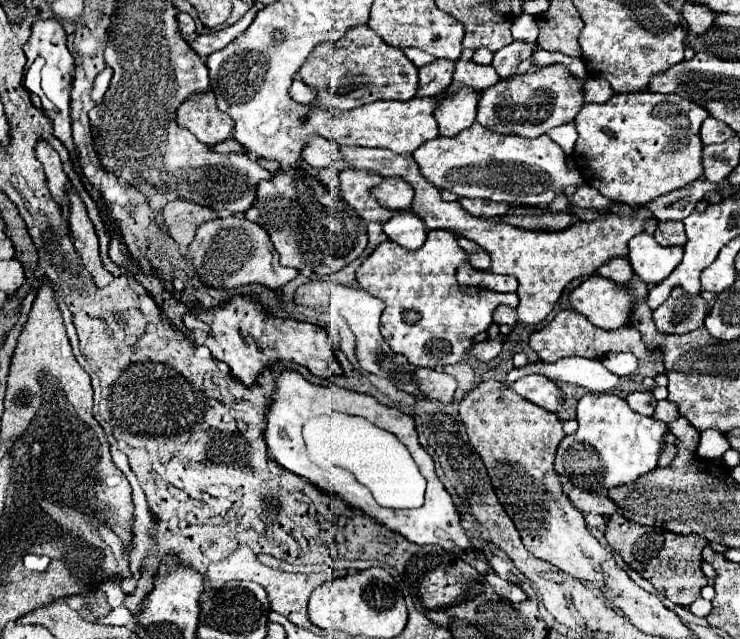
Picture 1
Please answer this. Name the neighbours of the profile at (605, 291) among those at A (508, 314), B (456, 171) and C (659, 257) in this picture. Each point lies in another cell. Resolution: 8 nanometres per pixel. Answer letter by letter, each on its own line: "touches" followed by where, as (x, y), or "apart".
A: apart
B: apart
C: touches (643, 280)

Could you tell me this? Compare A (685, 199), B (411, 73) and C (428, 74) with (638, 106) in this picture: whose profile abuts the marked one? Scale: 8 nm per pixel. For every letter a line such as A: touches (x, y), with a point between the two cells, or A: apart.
A: touches (669, 192)
B: apart
C: apart

